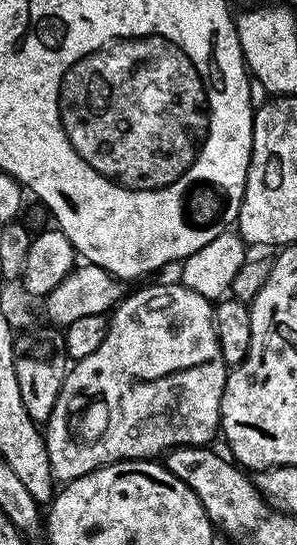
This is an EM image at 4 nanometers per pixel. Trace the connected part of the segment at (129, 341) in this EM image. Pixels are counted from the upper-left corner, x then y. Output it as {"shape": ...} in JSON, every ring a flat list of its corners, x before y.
{"shape":[[174,282,174,284,151,284,148,288,143,288,140,292,124,295,123,299,119,301,117,307,110,313,109,319,111,324,106,325,107,333,105,338,101,342,101,346,97,346,97,350,93,350,93,354,89,354,85,358,74,361,70,365,67,377,65,378,65,386,61,386,61,394,57,394,57,406,53,406,53,414,49,417,45,425,45,439,47,442,47,453,49,454,49,462,51,463,51,469,55,475,56,481,66,482,69,480,76,480,81,478,85,474,89,474,94,468,100,468,102,464,115,464,118,460,150,460,152,458,162,457,164,454,171,451,173,448,184,448,190,444,198,444,200,446,207,446,212,443,211,439,217,436,220,431,219,427,219,407,221,406,221,398,223,397,223,391,225,390,225,382,227,381,227,373,229,366,223,361,223,355,221,354,221,346,219,345,219,339,217,338,217,330,215,329,215,309,212,301,206,300,201,294,197,294,193,290,189,290,183,283]]}

